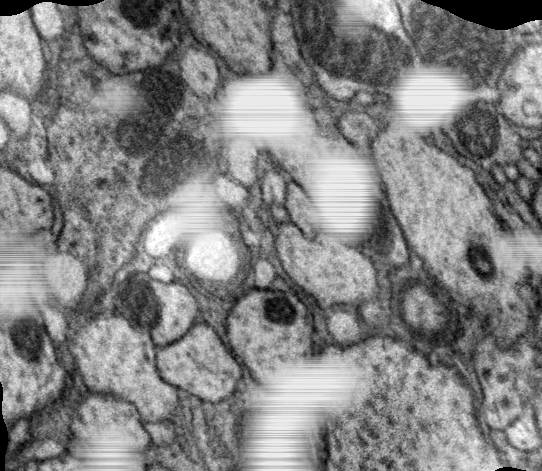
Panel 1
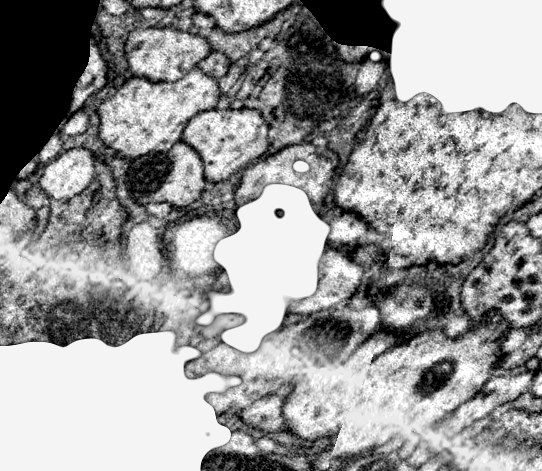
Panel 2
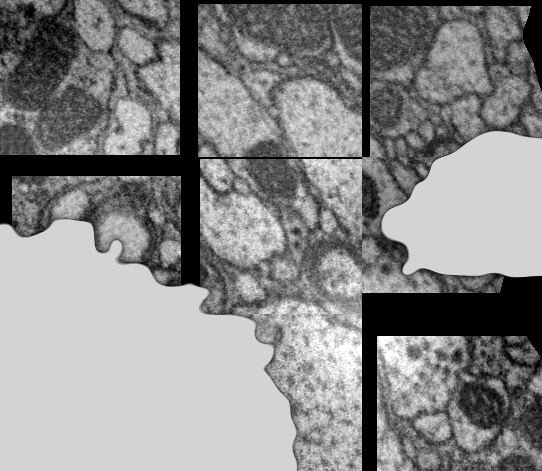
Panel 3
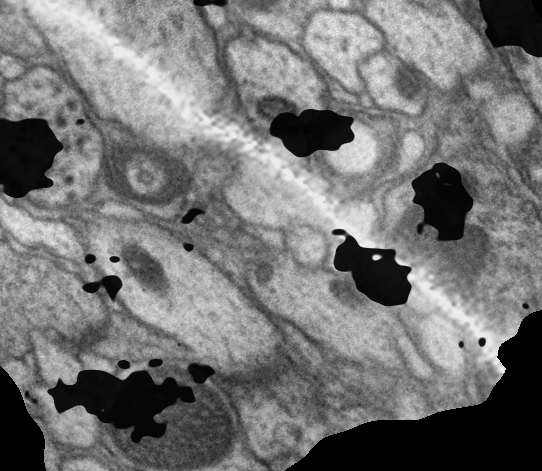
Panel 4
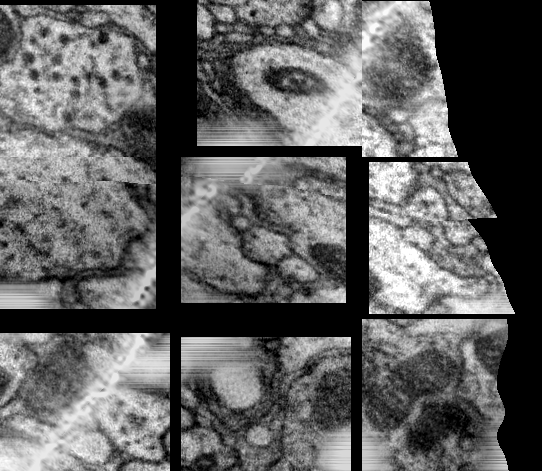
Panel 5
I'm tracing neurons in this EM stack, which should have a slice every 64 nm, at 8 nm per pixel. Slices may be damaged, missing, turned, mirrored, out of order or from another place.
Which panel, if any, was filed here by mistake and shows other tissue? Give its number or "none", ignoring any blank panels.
none

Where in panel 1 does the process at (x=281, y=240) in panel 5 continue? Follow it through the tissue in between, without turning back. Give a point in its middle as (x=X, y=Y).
(x=304, y=215)

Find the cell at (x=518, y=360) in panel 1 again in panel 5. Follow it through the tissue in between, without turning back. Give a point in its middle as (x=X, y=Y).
(x=65, y=76)

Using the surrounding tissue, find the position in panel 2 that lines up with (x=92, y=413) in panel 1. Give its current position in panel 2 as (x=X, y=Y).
(x=146, y=54)

